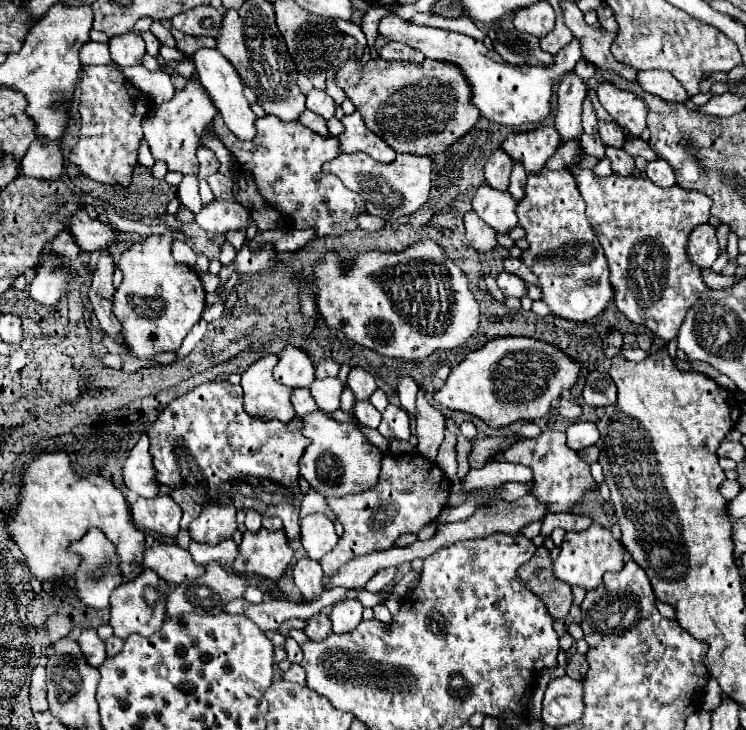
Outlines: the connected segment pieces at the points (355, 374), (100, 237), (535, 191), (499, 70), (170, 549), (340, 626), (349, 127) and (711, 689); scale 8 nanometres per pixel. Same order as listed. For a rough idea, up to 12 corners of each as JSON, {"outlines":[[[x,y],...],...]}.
{"outlines":[[[352,368],[346,384],[356,400],[368,400],[378,388],[362,368]],[[84,210],[68,220],[76,244],[86,252],[106,250],[112,226],[90,220]],[[568,170],[530,174],[522,262],[558,318],[612,298],[604,252]],[[388,14],[378,32],[456,64],[472,106],[506,126],[542,122],[554,82],[582,58],[548,66],[512,66],[460,32]],[[154,544],[144,566],[166,582],[184,582],[204,574],[188,550]],[[354,598],[336,602],[330,612],[336,634],[362,622],[364,606]],[[358,112],[344,116],[340,148],[390,164],[396,152],[364,126]],[[710,678],[702,694],[702,708],[712,712],[720,706],[722,690]]]}

